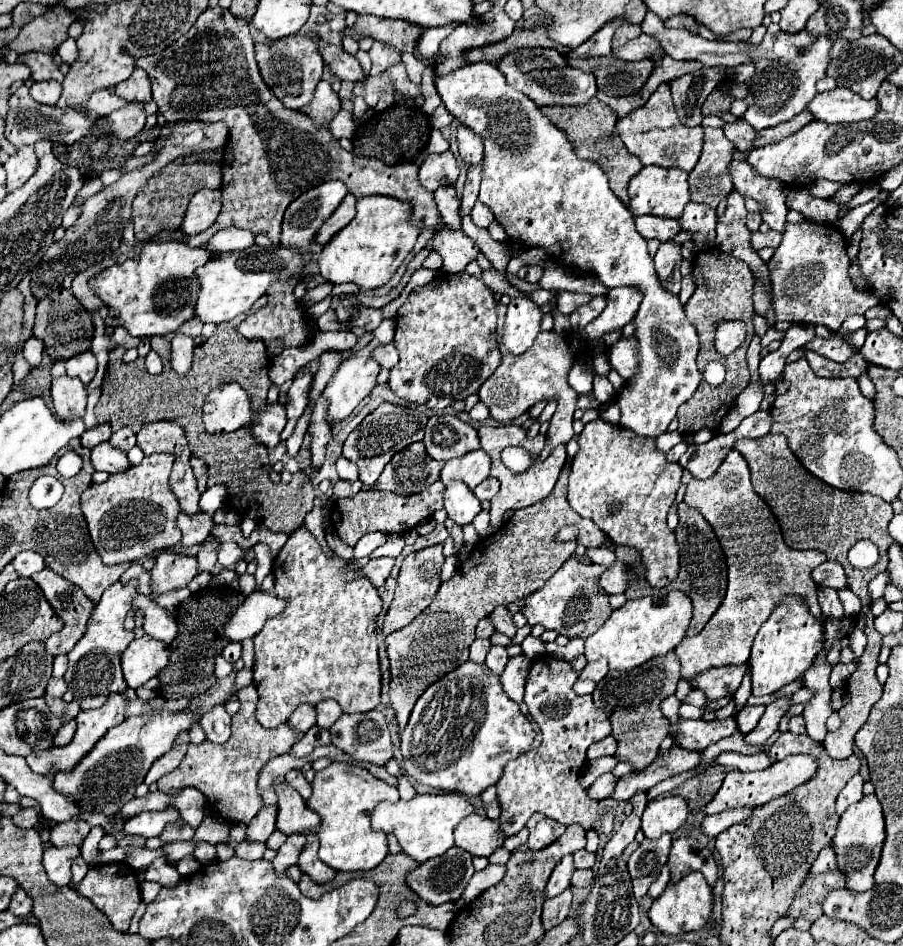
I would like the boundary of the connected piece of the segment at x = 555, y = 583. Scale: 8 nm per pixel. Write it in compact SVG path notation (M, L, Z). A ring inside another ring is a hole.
M569 557L541 589L525 597L523 613L527 615L529 623L531 625L539 623L545 629L553 629L571 639L575 637L587 639L589 635L593 635L613 611L609 607L609 595L599 587L599 577L603 571L605 571L603 565L583 563L577 557Z

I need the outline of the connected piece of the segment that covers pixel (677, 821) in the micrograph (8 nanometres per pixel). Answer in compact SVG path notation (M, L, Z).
M673 795L647 803L643 813L643 833L649 839L659 839L663 833L675 833L687 819L689 807L683 797Z

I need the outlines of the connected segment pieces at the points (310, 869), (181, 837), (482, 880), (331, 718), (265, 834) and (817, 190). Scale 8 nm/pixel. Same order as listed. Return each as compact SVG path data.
M305 833L307 835L307 845L303 855L299 857L299 867L303 873L307 873L311 879L315 879L315 883L327 883L335 877L335 871L329 869L319 857L317 857L317 849L319 849L319 839L313 833Z
M179 821L175 823L175 827L167 827L167 831L163 831L161 839L163 841L189 841L193 837L195 829L193 827L187 827L187 823Z
M487 865L487 869L477 871L471 877L471 883L467 885L467 889L463 891L463 901L473 901L483 889L489 889L491 885L495 885L499 879L505 877L505 865Z
M323 701L323 703L317 703L315 705L317 709L317 725L329 729L333 727L333 723L341 717L341 707L335 703L335 701Z
M265 807L247 825L245 841L265 843L273 831L275 831L275 807Z
M815 181L809 185L809 193L813 197L821 197L821 199L829 199L839 187L843 187L843 183L831 183L831 181Z

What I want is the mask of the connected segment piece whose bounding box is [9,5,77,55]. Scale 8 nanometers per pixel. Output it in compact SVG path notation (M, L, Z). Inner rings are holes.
M61 5L49 7L45 15L35 17L19 31L17 39L9 45L9 49L17 53L43 51L55 55L57 47L69 37L67 29L73 21L77 21L77 17L73 15L71 9Z

